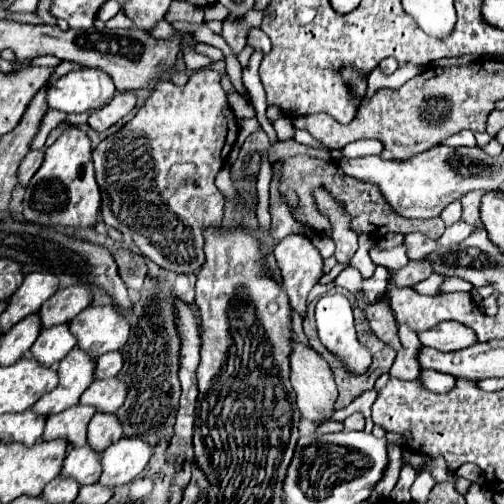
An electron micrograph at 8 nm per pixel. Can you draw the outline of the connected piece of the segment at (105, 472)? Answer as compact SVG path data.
M120 438L100 454L102 474L98 484L116 488L130 484L148 464L150 446L140 438Z

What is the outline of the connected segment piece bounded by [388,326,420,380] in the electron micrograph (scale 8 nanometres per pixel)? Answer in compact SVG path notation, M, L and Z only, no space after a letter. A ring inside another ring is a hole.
M400 326L400 340L406 342L406 346L404 346L402 352L398 352L398 356L392 364L392 368L388 370L388 374L392 378L400 378L400 380L416 380L420 368L418 368L418 360L414 360L414 352L418 350L416 342L420 342L420 340L406 326Z

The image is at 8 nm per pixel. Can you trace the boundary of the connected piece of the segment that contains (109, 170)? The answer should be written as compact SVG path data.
M202 68L190 74L186 86L160 80L146 104L130 124L112 138L102 140L92 150L96 180L102 192L104 224L122 234L130 234L144 256L158 266L176 272L196 272L204 264L204 230L220 228L224 220L224 196L214 184L238 136L236 116L228 104L228 94L220 86L220 74Z

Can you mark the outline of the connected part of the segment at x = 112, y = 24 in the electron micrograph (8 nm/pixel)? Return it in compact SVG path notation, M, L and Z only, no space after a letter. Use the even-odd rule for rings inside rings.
M120 10L112 20L106 22L106 26L108 26L108 28L130 28L130 26L134 26L134 22L126 16L124 10Z

